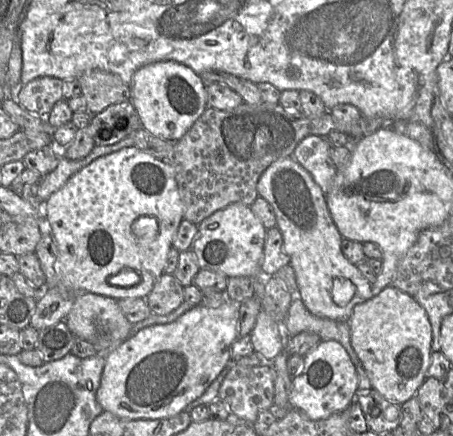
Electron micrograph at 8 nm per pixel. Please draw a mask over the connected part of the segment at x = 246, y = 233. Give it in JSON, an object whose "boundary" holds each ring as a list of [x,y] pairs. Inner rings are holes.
{"boundary":[[[232,203],[214,212],[197,225],[191,250],[200,269],[209,269],[227,278],[245,276],[258,281],[267,229],[249,206]]]}

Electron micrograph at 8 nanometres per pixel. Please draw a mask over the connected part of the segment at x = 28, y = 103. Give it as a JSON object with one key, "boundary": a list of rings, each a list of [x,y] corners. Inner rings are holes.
{"boundary":[[[40,76],[17,89],[16,101],[28,112],[46,118],[54,104],[63,99],[64,80],[53,76]]]}

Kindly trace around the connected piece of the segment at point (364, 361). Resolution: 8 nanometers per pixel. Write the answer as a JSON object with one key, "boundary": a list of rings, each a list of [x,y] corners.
{"boundary":[[[389,285],[379,294],[356,305],[348,323],[351,345],[369,377],[372,388],[391,403],[400,405],[415,397],[426,379],[432,353],[432,329],[424,308],[409,294]]]}

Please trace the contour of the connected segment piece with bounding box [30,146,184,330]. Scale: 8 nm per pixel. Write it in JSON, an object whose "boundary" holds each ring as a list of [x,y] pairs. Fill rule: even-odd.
{"boundary":[[[135,146],[125,147],[99,157],[76,172],[43,204],[42,220],[45,230],[53,236],[57,246],[57,288],[45,288],[37,299],[30,326],[37,330],[64,321],[73,305],[68,292],[91,292],[118,299],[146,298],[164,273],[167,257],[181,221],[184,219],[184,202],[179,193],[175,170],[169,162],[147,154]],[[140,216],[154,216],[158,221],[157,235],[163,244],[149,243],[132,232],[134,221]],[[123,270],[133,270],[140,280],[133,286],[115,286],[109,279]]]}

